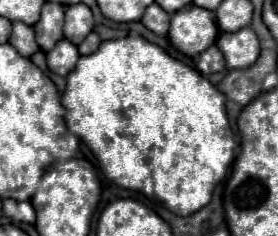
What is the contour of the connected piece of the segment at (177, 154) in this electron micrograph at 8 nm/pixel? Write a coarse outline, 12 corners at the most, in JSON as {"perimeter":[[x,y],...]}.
{"perimeter":[[141,36],[61,104],[117,186],[177,216],[235,160],[225,96]]}

